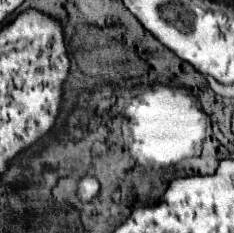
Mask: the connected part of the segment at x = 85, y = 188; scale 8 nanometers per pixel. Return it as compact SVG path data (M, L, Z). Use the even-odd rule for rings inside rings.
M86 174L86 176L80 178L76 194L78 194L78 198L80 198L82 202L90 202L90 200L94 200L94 198L98 196L98 188L100 188L100 182L98 182L94 176Z

